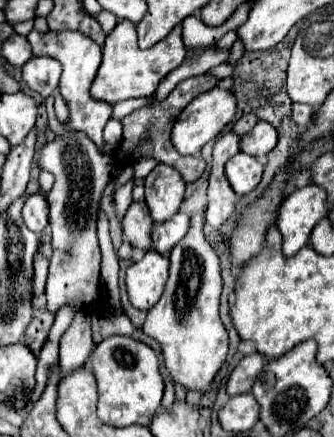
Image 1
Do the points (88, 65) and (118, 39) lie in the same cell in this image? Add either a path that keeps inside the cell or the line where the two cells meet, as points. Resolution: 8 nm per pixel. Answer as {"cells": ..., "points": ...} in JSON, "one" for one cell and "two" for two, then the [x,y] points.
{"cells":"two","points":[[101,46],[103,57],[100,68],[92,83],[90,93],[92,97],[111,103],[114,106]]}

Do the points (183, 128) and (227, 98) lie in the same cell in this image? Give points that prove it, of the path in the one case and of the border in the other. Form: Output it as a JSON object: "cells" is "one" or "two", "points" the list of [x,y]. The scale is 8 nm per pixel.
{"cells":"one","points":[[207,118]]}

